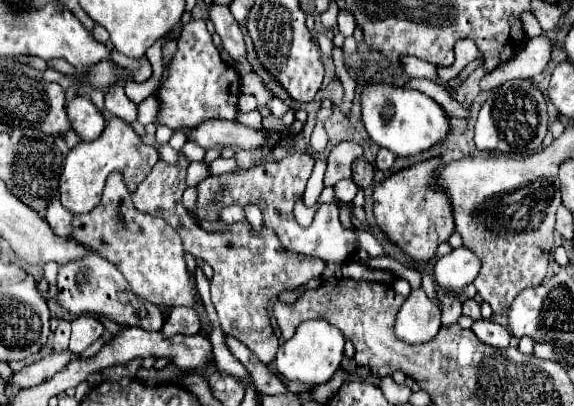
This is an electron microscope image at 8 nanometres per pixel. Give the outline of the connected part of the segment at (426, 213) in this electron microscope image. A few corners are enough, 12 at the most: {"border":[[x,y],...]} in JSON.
{"border":[[440,157],[374,187],[380,231],[414,261],[454,233]]}

